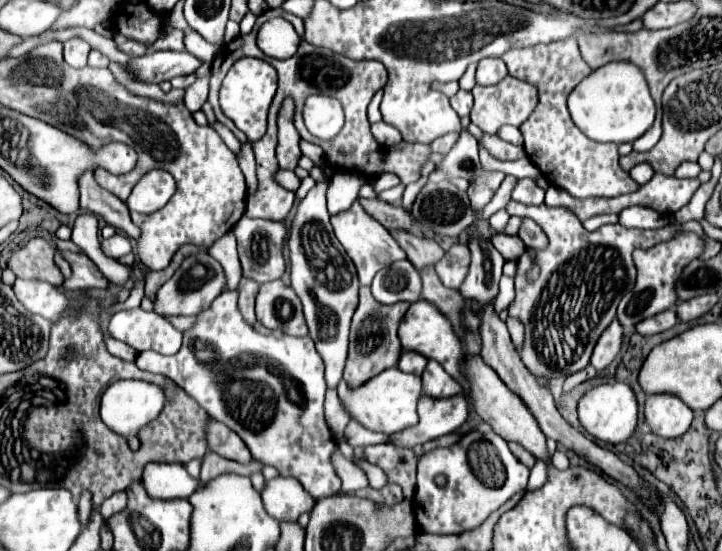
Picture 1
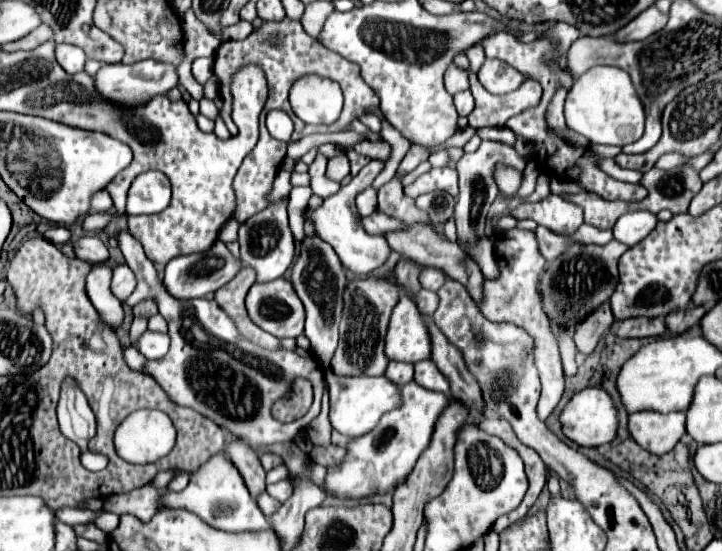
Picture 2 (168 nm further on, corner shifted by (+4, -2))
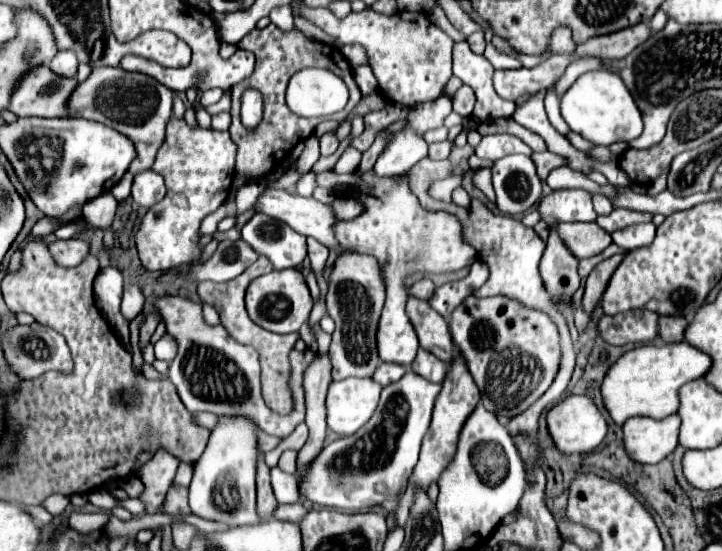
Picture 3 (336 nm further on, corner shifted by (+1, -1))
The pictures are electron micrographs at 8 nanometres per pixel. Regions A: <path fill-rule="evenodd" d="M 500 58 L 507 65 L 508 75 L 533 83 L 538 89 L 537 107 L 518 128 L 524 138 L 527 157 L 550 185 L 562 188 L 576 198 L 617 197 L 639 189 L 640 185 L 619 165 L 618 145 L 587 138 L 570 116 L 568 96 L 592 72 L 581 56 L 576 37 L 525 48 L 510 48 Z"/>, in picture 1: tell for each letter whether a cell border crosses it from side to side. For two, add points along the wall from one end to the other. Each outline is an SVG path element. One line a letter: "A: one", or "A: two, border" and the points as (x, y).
A: one

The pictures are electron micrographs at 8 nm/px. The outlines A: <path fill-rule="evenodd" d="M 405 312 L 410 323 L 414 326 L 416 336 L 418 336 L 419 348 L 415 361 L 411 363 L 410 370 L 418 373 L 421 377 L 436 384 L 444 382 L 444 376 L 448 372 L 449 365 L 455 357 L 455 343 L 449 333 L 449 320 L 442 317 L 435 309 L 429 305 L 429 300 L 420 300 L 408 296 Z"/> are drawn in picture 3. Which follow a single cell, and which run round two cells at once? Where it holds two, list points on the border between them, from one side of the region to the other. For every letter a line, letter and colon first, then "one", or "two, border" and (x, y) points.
A: two, border (419, 347), (422, 346), (435, 354), (448, 365)

